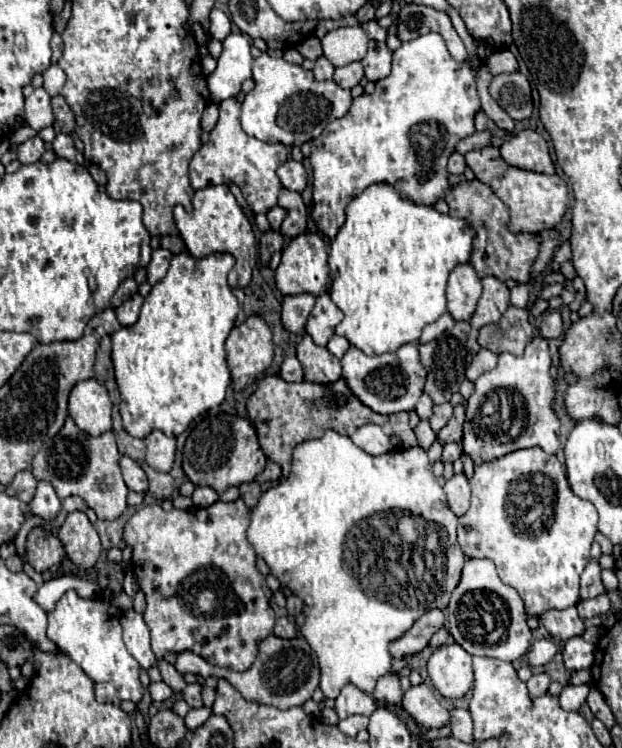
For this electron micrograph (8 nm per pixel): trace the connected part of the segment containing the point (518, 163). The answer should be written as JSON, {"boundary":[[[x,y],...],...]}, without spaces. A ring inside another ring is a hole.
{"boundary":[[[525,129],[525,131],[513,135],[509,141],[505,141],[501,145],[501,155],[513,167],[547,173],[547,175],[555,173],[553,161],[549,157],[547,141],[531,129]]]}

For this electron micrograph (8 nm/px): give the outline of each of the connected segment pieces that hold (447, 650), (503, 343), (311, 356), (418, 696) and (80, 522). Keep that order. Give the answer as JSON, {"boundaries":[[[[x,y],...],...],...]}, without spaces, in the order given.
{"boundaries":[[[[457,643],[435,649],[427,671],[433,687],[447,699],[459,699],[473,687],[473,657]]],[[[509,307],[503,313],[503,325],[505,325],[505,321],[507,321],[509,327],[497,327],[497,323],[491,325],[489,329],[487,327],[481,327],[479,329],[479,345],[485,347],[485,349],[491,349],[495,353],[507,351],[507,353],[513,353],[513,355],[521,355],[525,351],[527,343],[533,339],[533,329],[531,329],[531,323],[529,323],[529,313],[527,313],[527,309]]],[[[309,335],[297,345],[297,359],[303,365],[305,381],[309,383],[335,383],[341,377],[341,363],[325,347],[317,347]]],[[[425,683],[411,687],[403,695],[403,709],[425,729],[441,729],[451,723],[449,711],[435,699],[433,689]]],[[[81,511],[69,513],[57,537],[63,543],[67,557],[77,565],[77,569],[91,571],[95,567],[101,555],[101,543],[97,531],[93,529],[85,513]]]]}

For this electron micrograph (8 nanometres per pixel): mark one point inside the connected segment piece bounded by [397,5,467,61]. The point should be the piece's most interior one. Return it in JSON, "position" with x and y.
{"position":[414,20]}

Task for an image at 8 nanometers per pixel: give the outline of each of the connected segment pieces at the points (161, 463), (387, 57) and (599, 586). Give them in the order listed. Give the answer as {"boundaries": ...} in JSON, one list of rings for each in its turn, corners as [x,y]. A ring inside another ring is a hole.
{"boundaries":[[[[151,431],[143,441],[147,445],[145,461],[157,471],[171,471],[175,459],[175,437],[167,437],[163,431]]],[[[369,41],[369,51],[361,63],[365,67],[365,77],[369,81],[383,79],[391,71],[391,49],[385,43]]],[[[595,541],[591,547],[591,561],[581,575],[581,599],[591,599],[605,593],[605,587],[601,581],[601,565],[599,565],[601,553],[603,553],[601,545]]]]}

